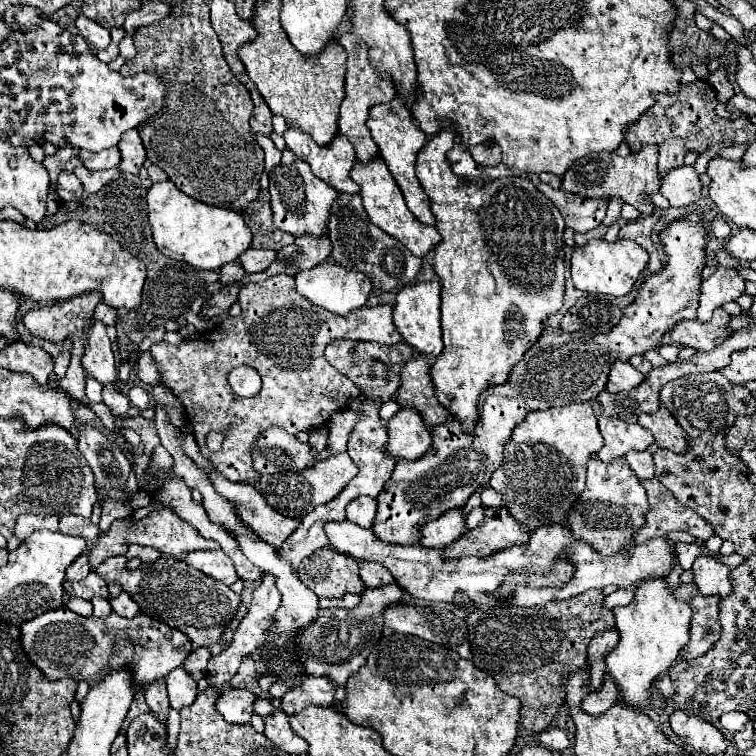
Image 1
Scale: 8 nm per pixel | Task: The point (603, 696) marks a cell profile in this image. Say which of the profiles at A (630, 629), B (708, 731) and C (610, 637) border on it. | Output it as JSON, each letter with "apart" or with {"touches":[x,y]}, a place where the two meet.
{"A":{"touches":[615,683]},"B":"apart","C":{"touches":[600,685]}}

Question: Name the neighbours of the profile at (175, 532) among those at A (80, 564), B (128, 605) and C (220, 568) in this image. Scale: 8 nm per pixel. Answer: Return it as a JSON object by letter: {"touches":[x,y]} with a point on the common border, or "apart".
{"A":{"touches":[88,560]},"B":"apart","C":{"touches":[201,549]}}

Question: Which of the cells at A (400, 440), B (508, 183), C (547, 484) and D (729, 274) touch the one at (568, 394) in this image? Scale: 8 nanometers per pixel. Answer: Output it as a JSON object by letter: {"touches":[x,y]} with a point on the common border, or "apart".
{"A":{"touches":[424,453]},"B":{"touches":[495,384]},"C":{"touches":[523,420]},"D":{"touches":[698,299]}}

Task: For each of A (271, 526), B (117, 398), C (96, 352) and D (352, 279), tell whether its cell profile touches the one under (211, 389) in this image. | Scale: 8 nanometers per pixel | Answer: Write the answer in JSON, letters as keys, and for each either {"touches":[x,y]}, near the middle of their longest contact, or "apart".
{"A":{"touches":[232,480]},"B":"apart","C":"apart","D":{"touches":[321,306]}}

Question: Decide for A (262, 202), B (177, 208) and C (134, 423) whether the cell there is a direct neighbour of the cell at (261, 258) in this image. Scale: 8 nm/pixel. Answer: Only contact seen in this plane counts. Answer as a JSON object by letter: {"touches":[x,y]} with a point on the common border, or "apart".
{"A":{"touches":[264,248]},"B":{"touches":[242,253]},"C":"apart"}

